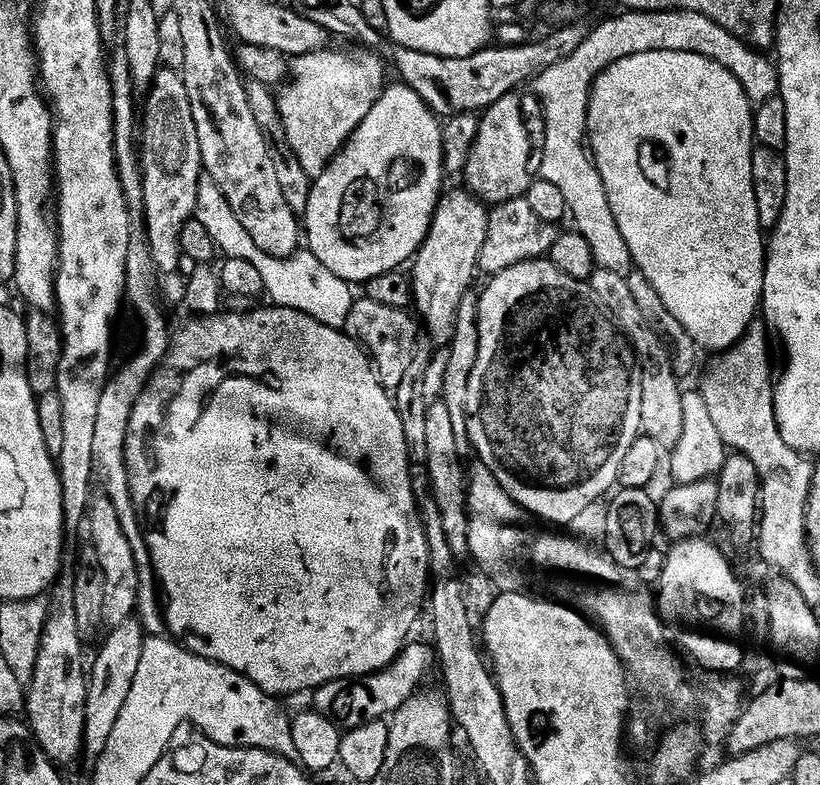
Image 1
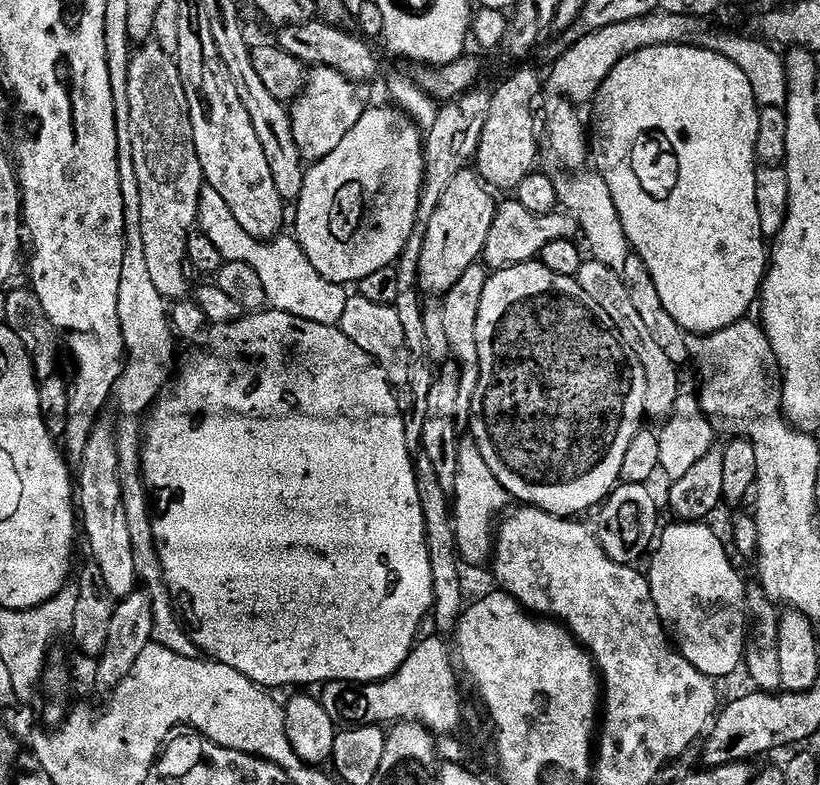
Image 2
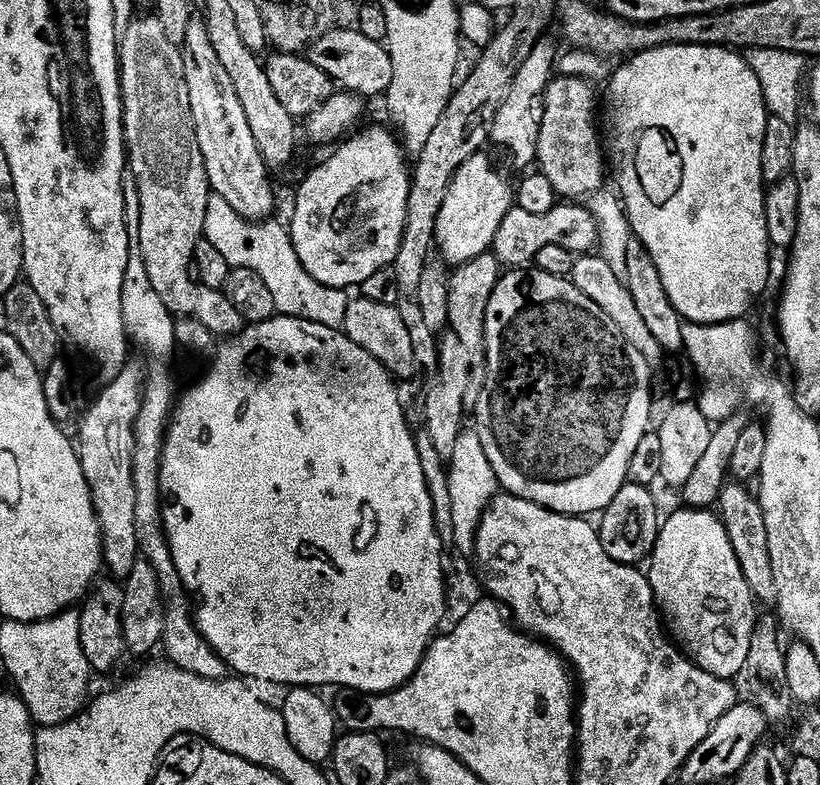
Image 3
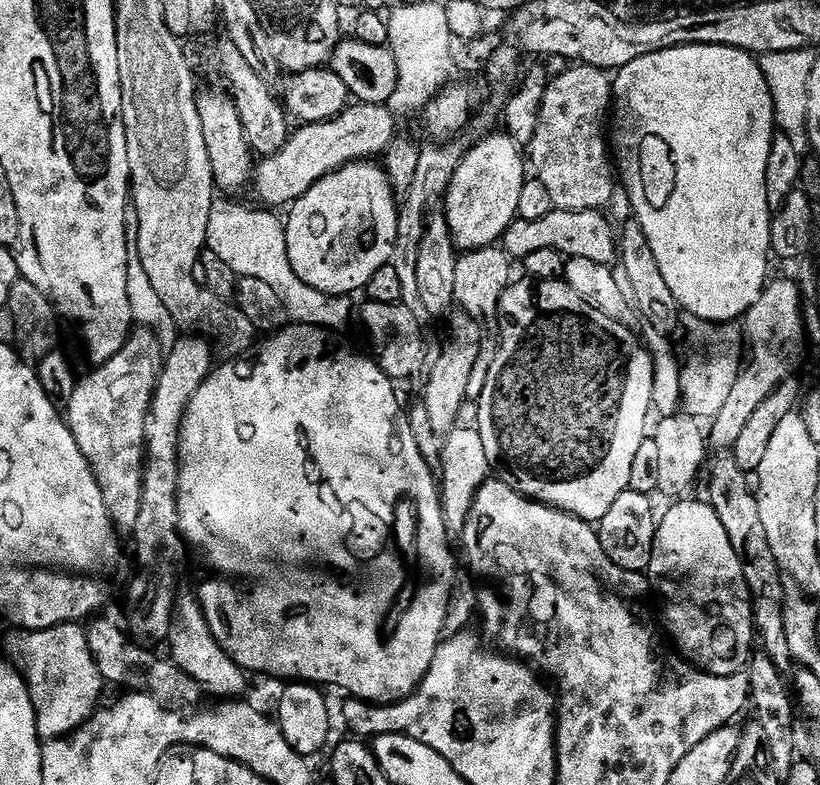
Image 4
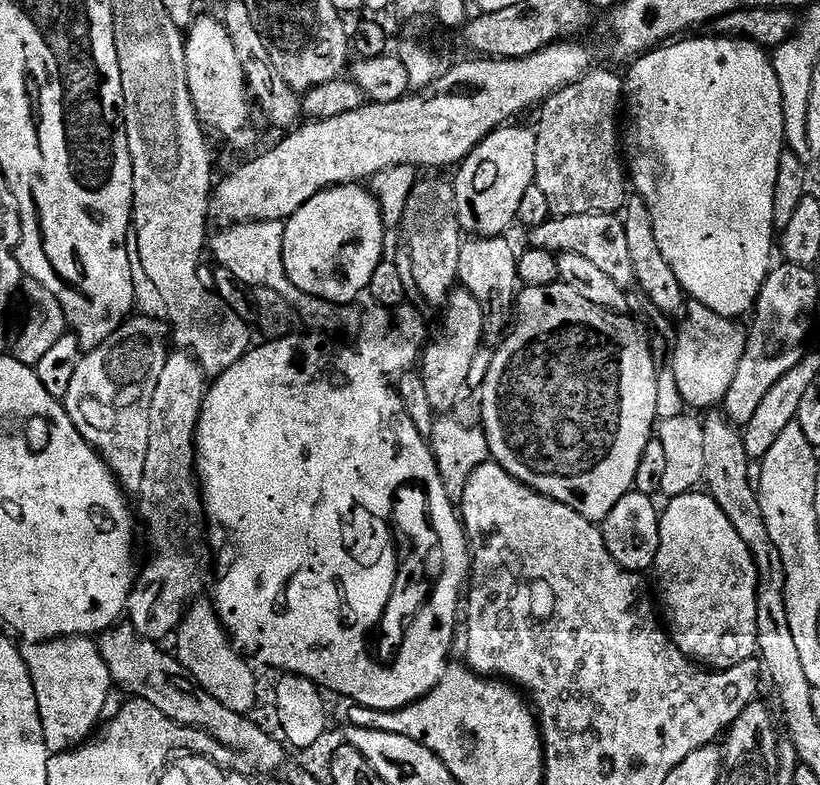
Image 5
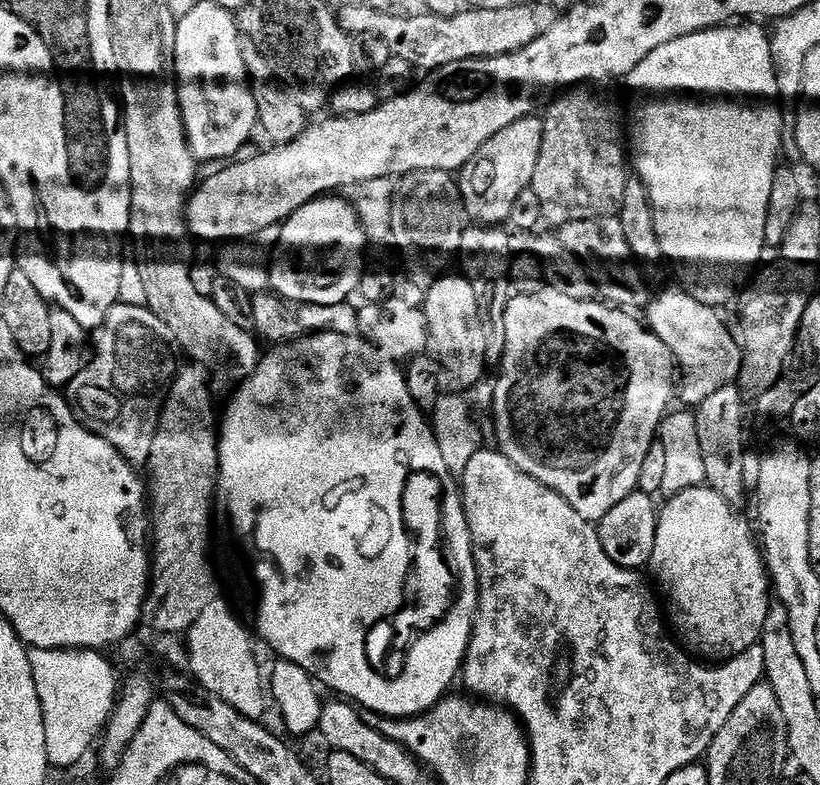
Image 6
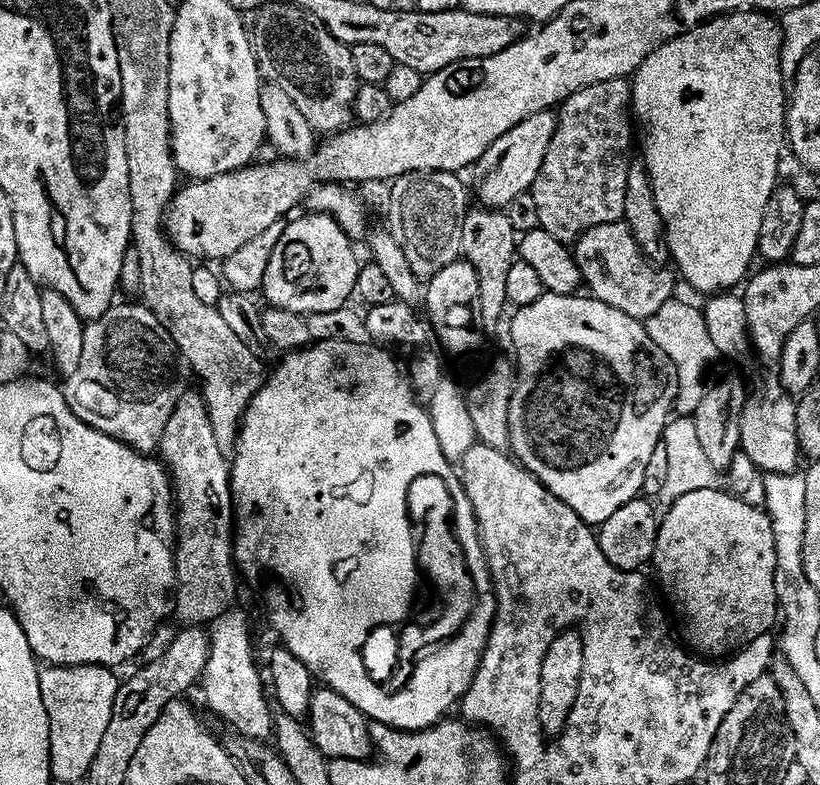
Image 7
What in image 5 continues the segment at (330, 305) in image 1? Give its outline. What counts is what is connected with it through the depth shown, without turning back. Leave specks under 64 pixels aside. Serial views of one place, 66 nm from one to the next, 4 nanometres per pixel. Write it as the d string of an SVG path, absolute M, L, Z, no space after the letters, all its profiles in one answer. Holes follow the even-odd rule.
M255 220L249 224L229 224L219 229L221 232L211 237L210 256L217 261L219 267L230 270L236 281L252 288L269 288L278 290L286 302L295 308L308 308L308 312L320 312L324 308L324 300L315 296L307 296L298 290L288 277L284 275L284 259L282 258L282 242L284 241L284 224L278 220Z

